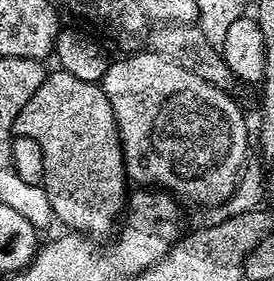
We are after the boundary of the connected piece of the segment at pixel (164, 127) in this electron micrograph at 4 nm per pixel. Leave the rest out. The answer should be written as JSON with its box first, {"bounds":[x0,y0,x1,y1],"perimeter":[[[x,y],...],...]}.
{"bounds":[102,49,250,208],"perimeter":[[[150,49],[120,58],[109,62],[102,86],[120,130],[125,176],[136,185],[155,185],[185,204],[196,203],[197,208],[227,201],[250,155],[248,123],[233,96]]]}

